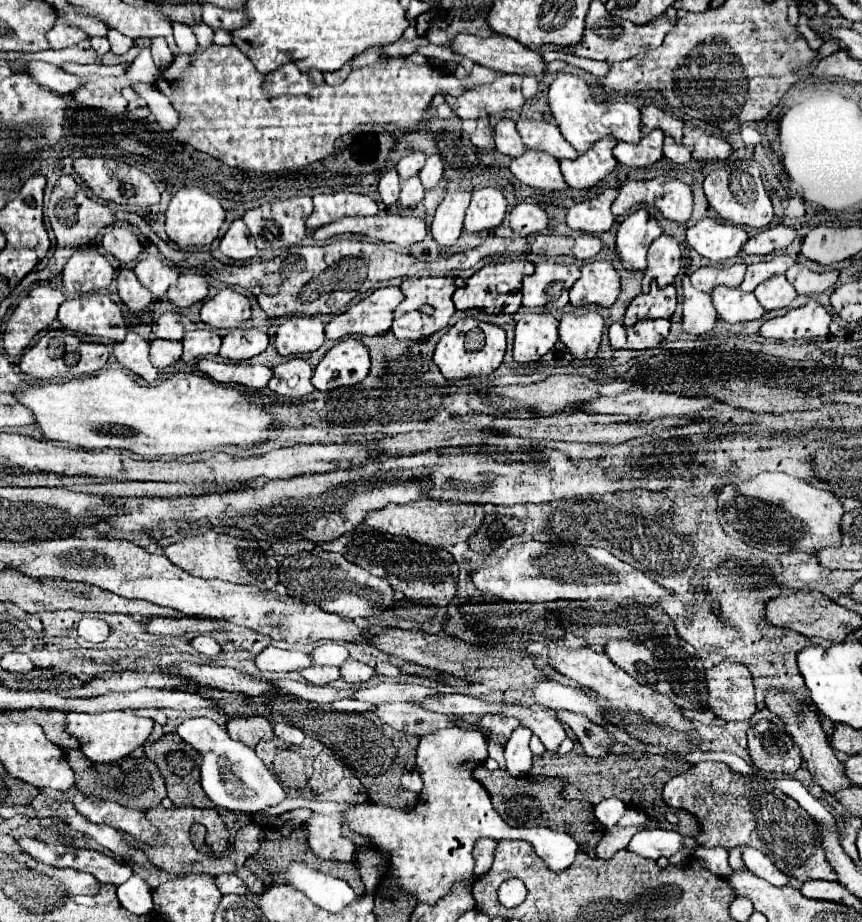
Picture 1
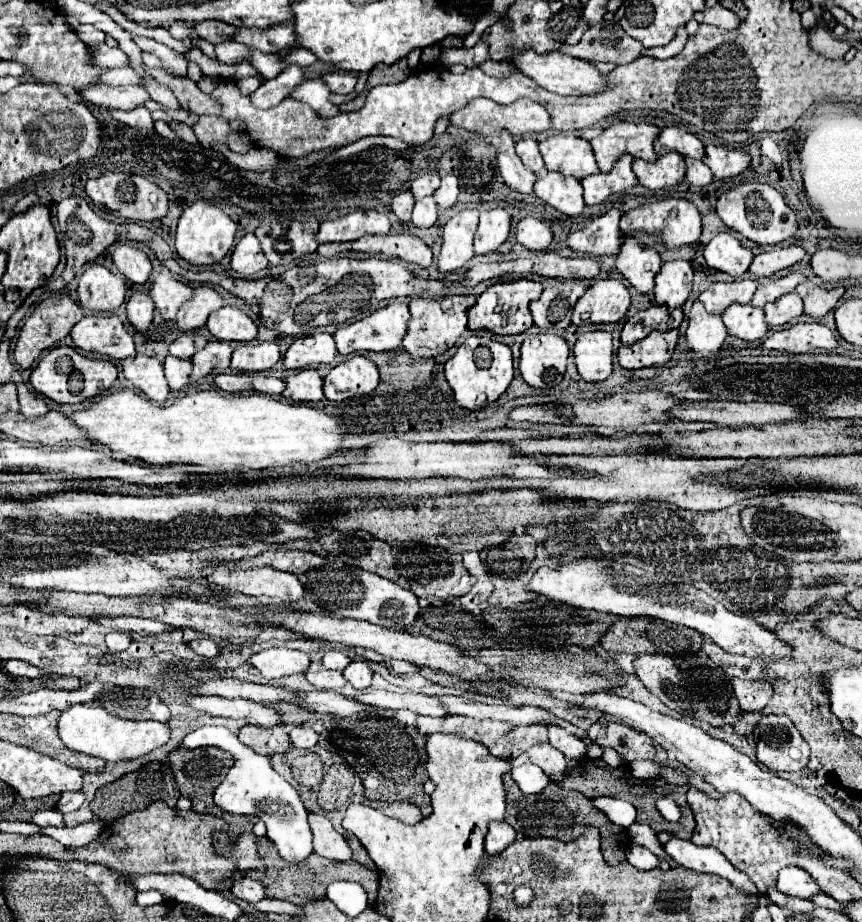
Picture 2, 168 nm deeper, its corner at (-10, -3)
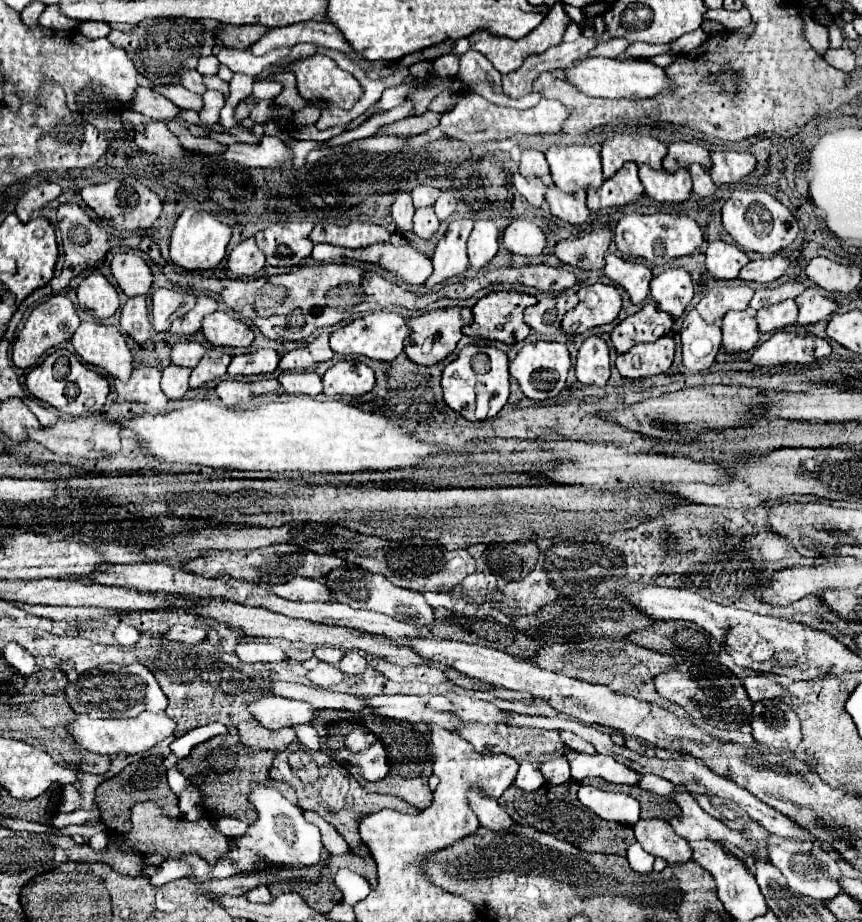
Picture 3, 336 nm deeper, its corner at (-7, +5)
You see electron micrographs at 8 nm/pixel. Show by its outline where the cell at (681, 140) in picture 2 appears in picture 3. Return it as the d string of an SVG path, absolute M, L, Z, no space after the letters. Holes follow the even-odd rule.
M672 142L668 146L668 156L664 158L664 168L676 172L678 168L688 168L690 164L700 164L710 168L710 154L698 142Z

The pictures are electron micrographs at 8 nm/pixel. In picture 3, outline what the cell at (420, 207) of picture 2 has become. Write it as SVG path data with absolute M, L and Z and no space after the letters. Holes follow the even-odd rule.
M428 206L428 208L418 208L416 214L414 214L414 234L422 240L430 240L436 230L440 226L440 220L438 216L434 214L434 210Z

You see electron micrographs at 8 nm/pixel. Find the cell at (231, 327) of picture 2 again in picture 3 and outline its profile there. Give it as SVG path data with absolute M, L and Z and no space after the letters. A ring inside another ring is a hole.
M214 312L206 316L206 320L202 322L202 332L212 346L244 348L250 346L254 340L250 326L246 326L242 320L232 318L226 312Z

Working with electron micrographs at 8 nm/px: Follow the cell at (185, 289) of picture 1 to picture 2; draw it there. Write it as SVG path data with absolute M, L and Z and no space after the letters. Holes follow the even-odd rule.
M195 286L193 298L177 312L177 326L181 330L195 330L207 322L207 316L223 306L223 298L209 286Z

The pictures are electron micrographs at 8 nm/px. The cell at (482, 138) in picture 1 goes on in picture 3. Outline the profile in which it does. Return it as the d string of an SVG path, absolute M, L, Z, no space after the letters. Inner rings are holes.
M520 174L512 176L512 184L514 188L528 200L530 206L534 208L544 208L546 202L546 186L542 184L542 180L526 180Z

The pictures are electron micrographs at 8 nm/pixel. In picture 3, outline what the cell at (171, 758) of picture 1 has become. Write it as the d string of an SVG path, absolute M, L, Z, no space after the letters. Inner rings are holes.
M226 734L226 736L216 736L216 738L212 738L212 740L202 742L200 746L196 746L188 758L184 758L184 760L178 762L178 770L180 770L186 778L192 778L194 774L200 774L200 772L206 772L206 774L208 774L208 778L204 780L202 792L204 792L204 808L206 808L206 812L208 812L212 818L232 816L232 818L244 820L246 824L252 824L252 822L256 820L256 808L254 808L254 804L250 804L250 800L248 800L248 792L250 792L248 788L252 786L254 780L276 788L276 790L282 792L292 804L296 804L296 800L298 800L296 792L294 792L288 784L270 780L268 770L270 770L270 766L272 766L272 758L274 758L274 752L254 752L254 750L246 748L244 744L240 744L238 736Z

